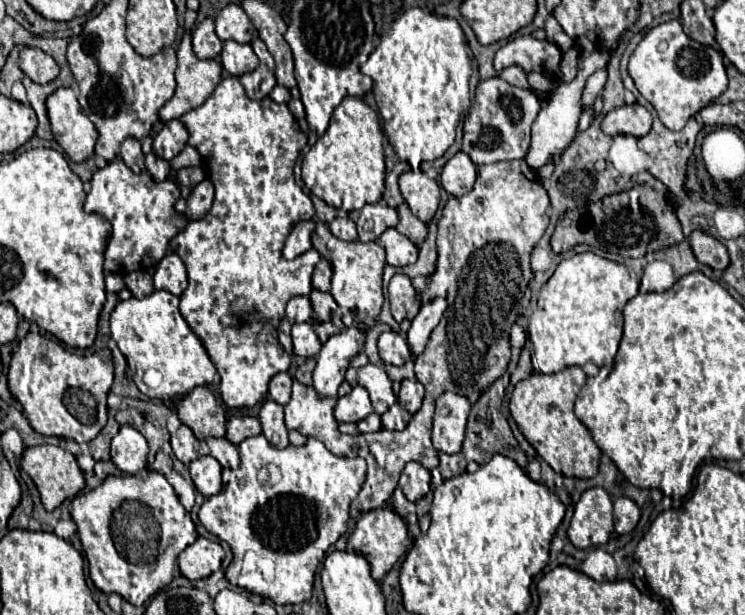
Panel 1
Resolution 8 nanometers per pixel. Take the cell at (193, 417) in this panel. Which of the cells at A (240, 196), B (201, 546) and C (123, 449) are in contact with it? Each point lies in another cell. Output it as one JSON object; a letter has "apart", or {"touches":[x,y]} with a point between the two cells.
{"A":{"touches":[224,405]},"B":"apart","C":"apart"}

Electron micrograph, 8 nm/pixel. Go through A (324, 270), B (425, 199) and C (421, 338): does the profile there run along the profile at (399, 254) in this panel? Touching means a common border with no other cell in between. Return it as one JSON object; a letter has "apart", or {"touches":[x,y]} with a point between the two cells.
{"A":"apart","B":"apart","C":"apart"}

